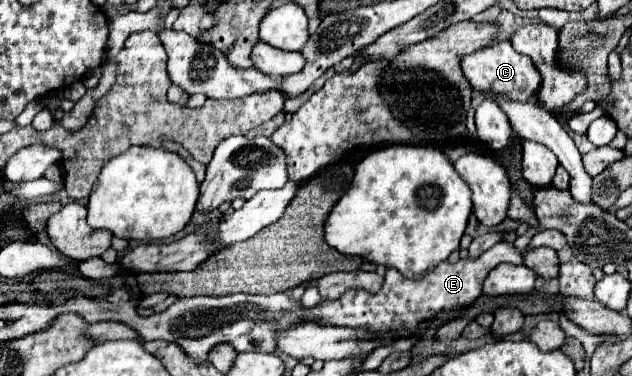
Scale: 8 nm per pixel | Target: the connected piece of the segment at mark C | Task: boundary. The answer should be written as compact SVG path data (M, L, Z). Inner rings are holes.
M494 41L494 45L464 57L462 71L474 91L504 93L504 97L512 97L512 101L530 101L530 97L534 97L542 85L542 77L532 65L532 59L516 53L510 41Z

